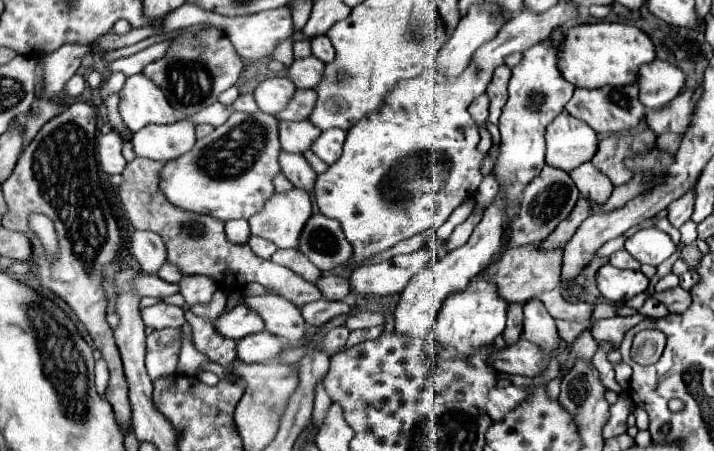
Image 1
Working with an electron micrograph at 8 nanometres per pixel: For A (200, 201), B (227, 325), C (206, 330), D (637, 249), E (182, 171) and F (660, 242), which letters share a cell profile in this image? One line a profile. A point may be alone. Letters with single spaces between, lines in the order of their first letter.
A E
B
C
D F

